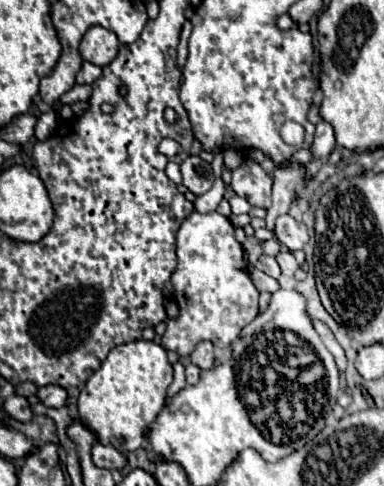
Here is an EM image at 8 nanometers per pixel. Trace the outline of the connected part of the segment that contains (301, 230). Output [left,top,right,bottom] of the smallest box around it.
[273,216,309,252]

